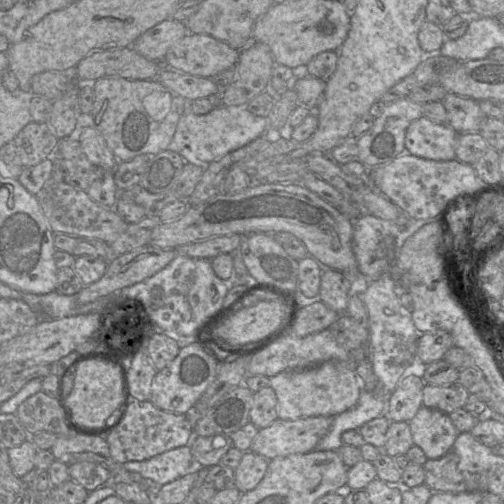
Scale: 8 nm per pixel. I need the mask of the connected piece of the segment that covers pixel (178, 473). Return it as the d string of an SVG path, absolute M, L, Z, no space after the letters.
M189 445L163 452L148 460L126 462L123 466L158 486L183 477L196 467Z

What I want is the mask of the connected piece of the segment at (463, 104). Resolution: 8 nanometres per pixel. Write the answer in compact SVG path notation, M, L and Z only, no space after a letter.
M447 93L441 102L447 111L449 126L458 134L478 133L484 118L490 118L484 116L478 101L474 99Z

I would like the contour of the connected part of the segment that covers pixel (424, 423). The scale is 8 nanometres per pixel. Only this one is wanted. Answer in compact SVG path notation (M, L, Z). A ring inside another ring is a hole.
M423 405L408 423L414 445L424 451L427 459L445 455L459 434L449 414Z

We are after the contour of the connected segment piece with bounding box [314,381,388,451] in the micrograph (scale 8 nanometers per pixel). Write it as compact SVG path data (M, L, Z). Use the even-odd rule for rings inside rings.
M378 381L378 389L361 390L357 403L347 411L334 417L329 432L319 441L314 450L335 450L342 445L341 436L345 431L358 430L365 423L386 414L387 395Z

